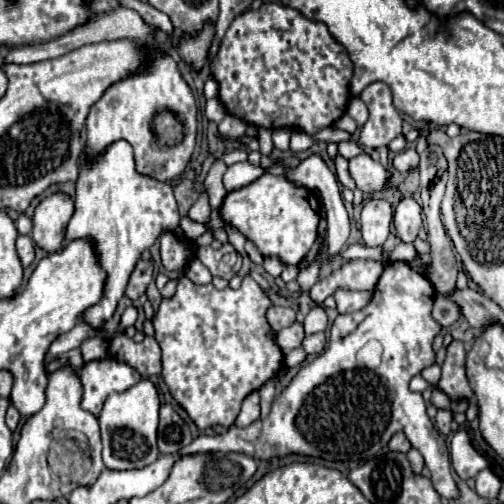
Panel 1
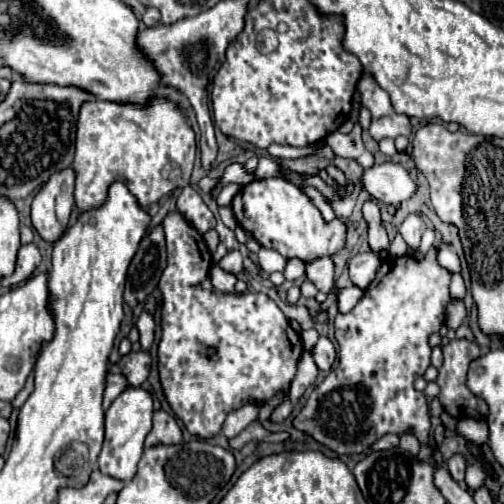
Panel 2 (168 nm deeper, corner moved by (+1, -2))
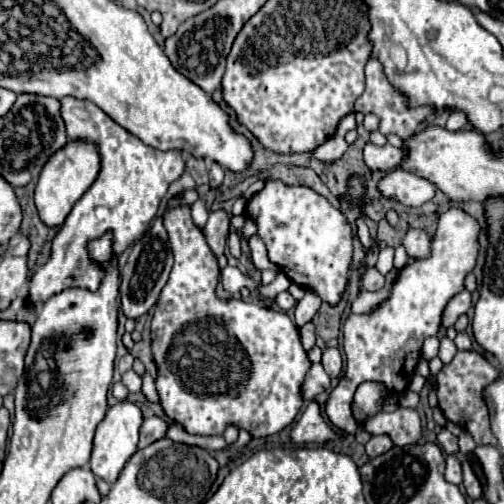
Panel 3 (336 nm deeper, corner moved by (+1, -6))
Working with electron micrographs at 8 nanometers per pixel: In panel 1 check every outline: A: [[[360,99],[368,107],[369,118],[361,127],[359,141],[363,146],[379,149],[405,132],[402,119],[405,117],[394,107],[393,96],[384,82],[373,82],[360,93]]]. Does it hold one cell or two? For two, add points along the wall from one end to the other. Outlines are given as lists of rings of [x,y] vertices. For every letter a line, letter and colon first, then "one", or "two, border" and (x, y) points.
A: one

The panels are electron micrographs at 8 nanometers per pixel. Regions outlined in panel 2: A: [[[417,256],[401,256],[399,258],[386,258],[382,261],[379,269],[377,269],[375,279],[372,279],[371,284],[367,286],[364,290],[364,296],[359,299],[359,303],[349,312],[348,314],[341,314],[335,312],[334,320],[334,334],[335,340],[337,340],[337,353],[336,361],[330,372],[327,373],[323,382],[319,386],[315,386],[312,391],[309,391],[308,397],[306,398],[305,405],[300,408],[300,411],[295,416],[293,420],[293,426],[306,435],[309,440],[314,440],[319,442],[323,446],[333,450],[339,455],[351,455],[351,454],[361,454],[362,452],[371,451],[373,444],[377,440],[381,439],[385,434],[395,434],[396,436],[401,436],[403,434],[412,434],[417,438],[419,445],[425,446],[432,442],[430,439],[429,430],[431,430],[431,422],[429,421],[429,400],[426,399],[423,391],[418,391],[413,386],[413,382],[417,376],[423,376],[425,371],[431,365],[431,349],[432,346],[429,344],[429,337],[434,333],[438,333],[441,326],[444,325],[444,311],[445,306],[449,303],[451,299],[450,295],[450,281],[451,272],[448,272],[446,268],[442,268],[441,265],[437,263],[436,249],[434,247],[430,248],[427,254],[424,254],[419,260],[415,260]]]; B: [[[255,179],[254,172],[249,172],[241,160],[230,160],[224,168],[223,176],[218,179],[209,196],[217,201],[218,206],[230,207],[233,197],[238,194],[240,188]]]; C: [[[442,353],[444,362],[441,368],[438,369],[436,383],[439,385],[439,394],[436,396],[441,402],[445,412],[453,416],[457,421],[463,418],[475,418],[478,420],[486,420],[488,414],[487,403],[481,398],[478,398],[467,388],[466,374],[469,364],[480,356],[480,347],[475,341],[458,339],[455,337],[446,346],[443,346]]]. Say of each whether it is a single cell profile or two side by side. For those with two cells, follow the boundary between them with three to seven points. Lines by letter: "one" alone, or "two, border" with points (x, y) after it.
A: one
B: two, border (242, 186), (235, 182), (227, 183), (219, 191), (216, 199)
C: one

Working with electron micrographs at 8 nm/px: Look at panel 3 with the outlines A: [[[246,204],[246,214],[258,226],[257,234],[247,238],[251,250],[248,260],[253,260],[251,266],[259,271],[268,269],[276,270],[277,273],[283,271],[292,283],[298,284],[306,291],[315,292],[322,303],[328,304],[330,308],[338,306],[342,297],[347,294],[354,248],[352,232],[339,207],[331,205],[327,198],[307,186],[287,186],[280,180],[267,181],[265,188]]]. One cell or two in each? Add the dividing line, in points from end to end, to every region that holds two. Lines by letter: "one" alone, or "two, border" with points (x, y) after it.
A: two, border (256, 234), (263, 242), (267, 256), (279, 271)

